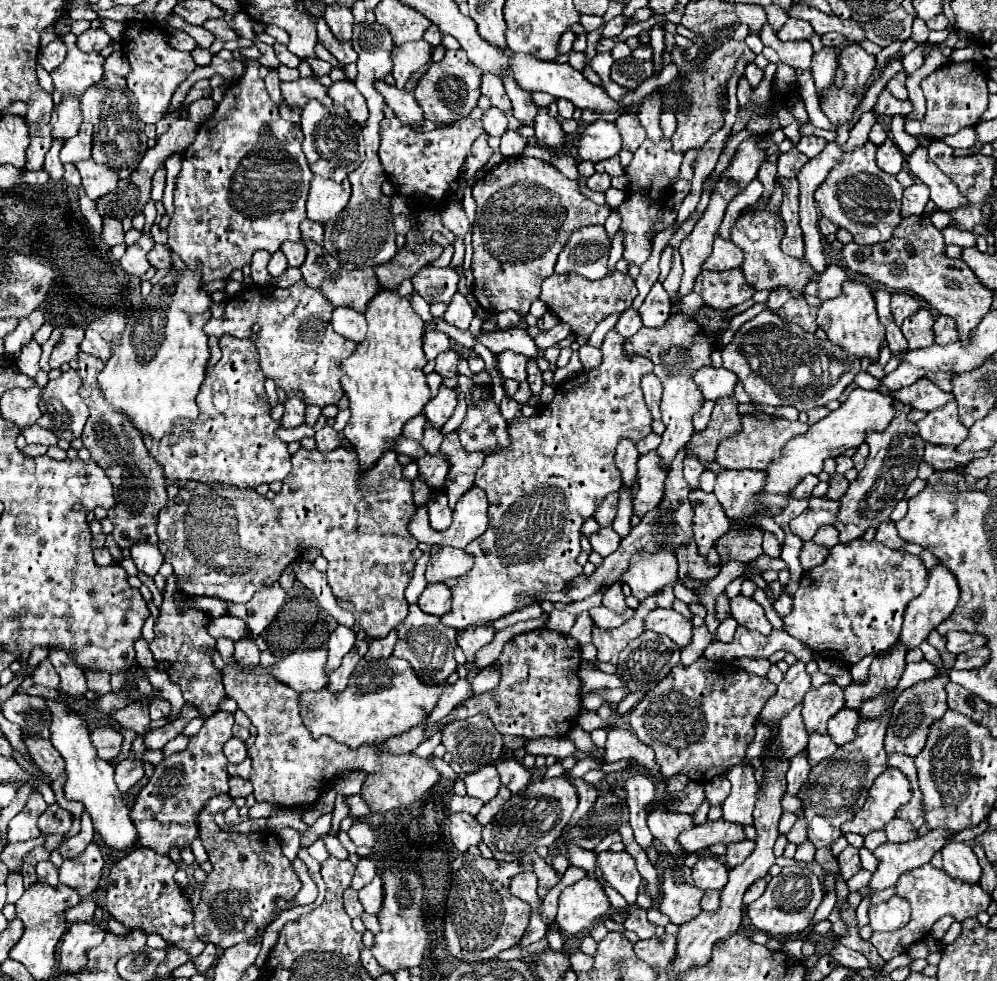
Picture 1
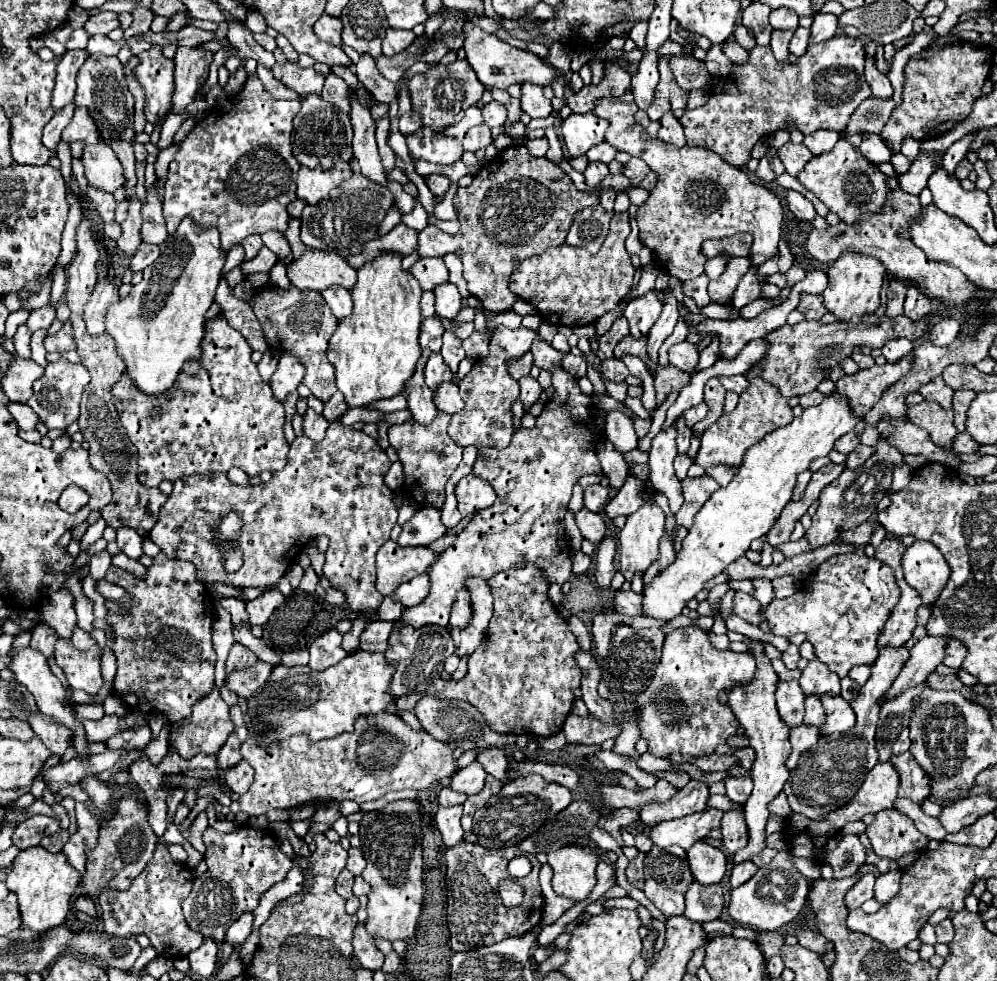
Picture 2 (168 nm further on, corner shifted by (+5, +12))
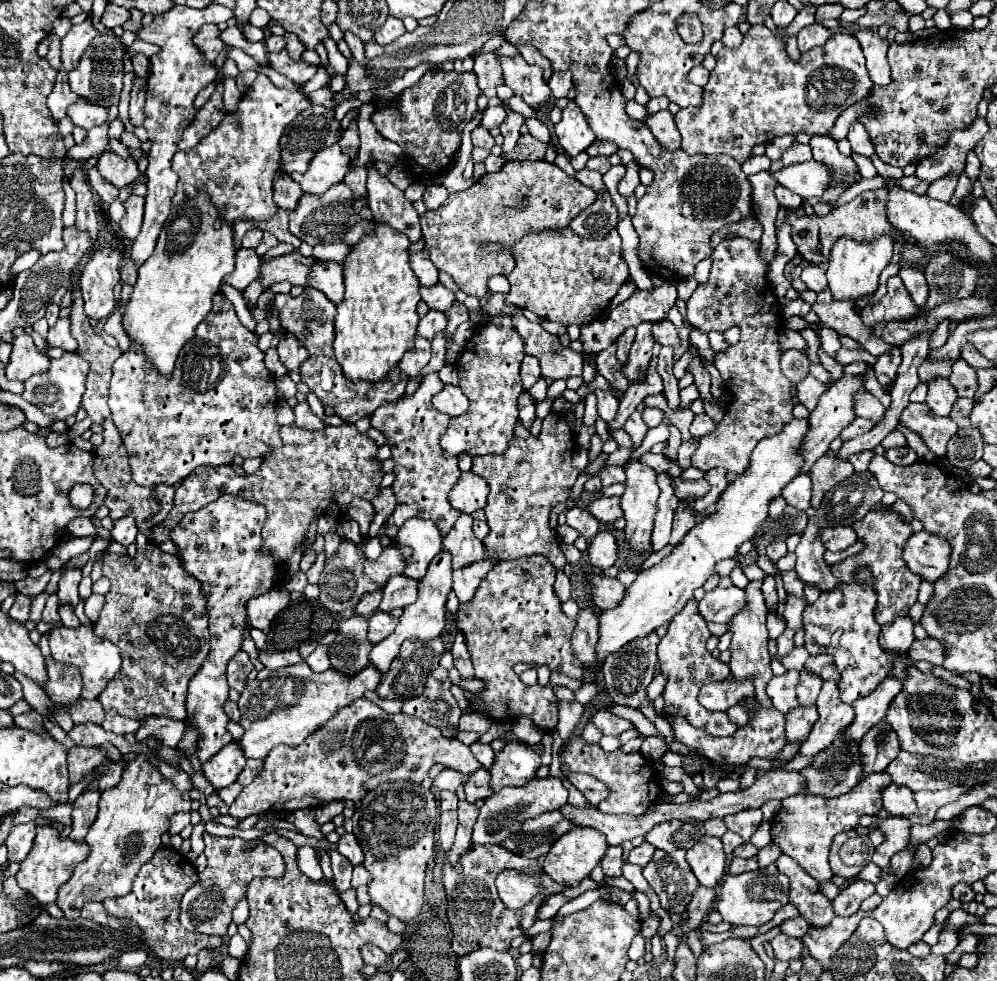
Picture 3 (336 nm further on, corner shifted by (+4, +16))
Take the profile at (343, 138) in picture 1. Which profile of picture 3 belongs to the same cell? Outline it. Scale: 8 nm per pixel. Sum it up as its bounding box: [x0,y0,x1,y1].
[281,104,341,174]

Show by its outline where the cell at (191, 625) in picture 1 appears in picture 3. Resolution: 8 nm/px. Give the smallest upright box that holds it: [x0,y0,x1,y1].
[95,546,209,720]

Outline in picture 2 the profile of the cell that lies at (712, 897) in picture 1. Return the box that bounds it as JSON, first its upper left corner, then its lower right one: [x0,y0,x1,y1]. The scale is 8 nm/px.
[684,882,724,922]

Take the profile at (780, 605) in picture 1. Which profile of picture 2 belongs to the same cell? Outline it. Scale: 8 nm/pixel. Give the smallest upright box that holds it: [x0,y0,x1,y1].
[752,578,774,604]

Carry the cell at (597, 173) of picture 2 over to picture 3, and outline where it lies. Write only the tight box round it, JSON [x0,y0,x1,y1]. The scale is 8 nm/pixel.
[587,156,611,174]

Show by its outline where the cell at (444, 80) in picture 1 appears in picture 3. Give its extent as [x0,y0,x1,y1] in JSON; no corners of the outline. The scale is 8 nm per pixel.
[373,72,481,177]

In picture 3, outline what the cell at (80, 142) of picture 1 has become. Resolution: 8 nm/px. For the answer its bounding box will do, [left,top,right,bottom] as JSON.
[67,100,107,130]

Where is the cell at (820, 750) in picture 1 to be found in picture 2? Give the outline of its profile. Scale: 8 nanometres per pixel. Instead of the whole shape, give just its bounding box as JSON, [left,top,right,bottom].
[804,696,824,728]

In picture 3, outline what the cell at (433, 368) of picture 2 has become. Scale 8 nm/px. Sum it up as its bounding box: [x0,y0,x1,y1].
[371,372,461,538]

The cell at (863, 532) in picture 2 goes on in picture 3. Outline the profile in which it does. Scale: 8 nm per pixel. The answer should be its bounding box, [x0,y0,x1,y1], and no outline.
[821,526,857,550]

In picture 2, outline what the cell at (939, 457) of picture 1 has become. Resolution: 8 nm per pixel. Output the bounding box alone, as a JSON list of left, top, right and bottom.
[952,432,980,454]

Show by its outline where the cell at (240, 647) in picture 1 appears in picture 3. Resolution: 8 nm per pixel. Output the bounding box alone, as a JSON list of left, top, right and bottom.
[227,650,253,692]

